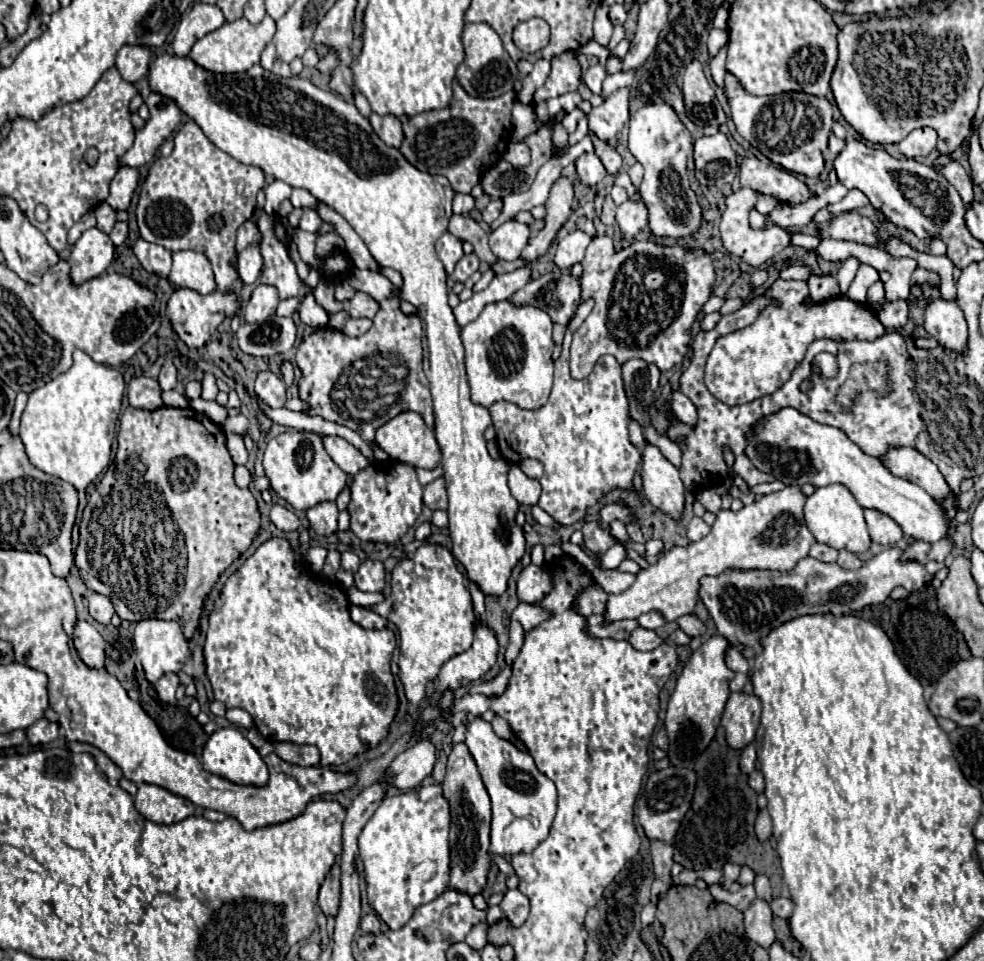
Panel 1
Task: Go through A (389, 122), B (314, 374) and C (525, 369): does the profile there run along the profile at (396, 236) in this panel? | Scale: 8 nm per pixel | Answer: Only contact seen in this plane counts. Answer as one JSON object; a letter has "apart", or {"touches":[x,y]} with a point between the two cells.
{"A":{"touches":[378,135]},"B":{"touches":[424,372]},"C":{"touches":[466,374]}}

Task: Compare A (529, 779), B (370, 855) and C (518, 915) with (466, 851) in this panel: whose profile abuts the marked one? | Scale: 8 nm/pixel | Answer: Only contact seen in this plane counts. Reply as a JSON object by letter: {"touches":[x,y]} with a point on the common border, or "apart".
{"A":{"touches":[487,794]},"B":{"touches":[448,834]},"C":"apart"}

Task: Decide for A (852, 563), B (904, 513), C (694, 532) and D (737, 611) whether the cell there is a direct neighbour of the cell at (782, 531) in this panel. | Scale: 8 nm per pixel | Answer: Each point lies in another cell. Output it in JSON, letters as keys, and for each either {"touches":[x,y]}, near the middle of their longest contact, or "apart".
{"A":"apart","B":{"touches":[794,485]},"C":{"touches":[703,537]},"D":{"touches":[746,569]}}

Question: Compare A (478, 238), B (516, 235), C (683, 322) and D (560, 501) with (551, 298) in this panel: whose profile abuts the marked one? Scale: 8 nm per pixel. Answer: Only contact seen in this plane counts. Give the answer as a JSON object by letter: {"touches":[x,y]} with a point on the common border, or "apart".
{"A":"apart","B":"apart","C":{"touches":[580,287]},"D":{"touches":[575,313]}}

